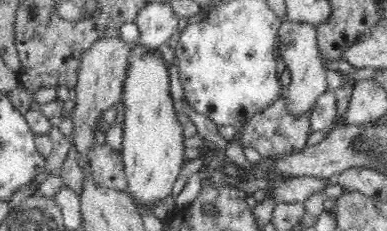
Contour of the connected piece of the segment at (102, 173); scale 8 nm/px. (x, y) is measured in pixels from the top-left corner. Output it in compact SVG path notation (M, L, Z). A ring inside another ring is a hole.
M108 143L98 145L92 158L96 182L113 190L128 191L127 176L122 152L113 151Z

